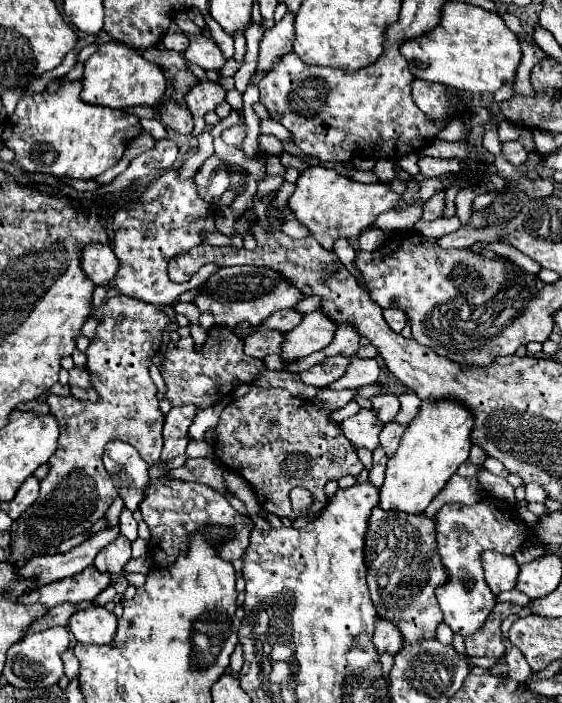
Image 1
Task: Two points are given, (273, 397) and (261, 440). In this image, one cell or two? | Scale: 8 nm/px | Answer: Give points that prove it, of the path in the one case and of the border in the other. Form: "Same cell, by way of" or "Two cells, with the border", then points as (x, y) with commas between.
Same cell, by way of (264, 419)

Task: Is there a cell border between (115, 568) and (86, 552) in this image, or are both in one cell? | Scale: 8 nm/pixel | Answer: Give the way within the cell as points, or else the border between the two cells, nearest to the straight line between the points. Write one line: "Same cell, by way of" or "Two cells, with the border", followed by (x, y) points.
Two cells, with the border (93, 565), (96, 556), (100, 553), (100, 550), (102, 550), (104, 546), (107, 546), (112, 540), (115, 540), (119, 533)

